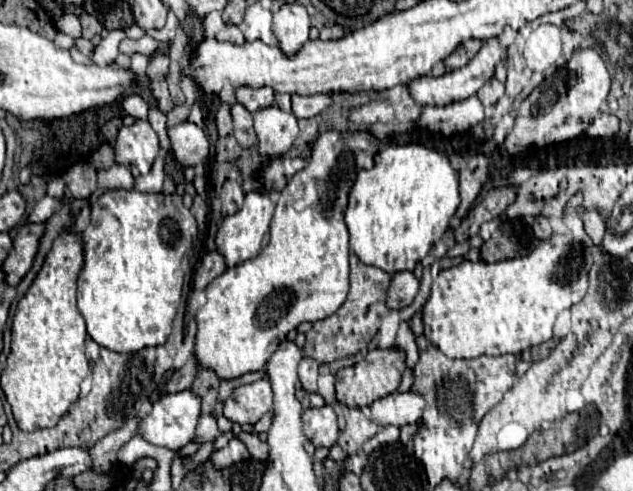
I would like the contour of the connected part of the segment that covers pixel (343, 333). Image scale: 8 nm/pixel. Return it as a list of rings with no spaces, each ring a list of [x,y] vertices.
[[[350,254],[350,292],[346,302],[334,312],[330,318],[322,318],[312,324],[312,330],[306,334],[304,354],[312,356],[318,362],[332,362],[336,358],[346,358],[356,354],[360,348],[366,348],[368,342],[380,328],[382,316],[390,312],[386,306],[386,292],[390,286],[392,274],[378,270],[374,266],[366,266],[358,260],[358,256]]]

